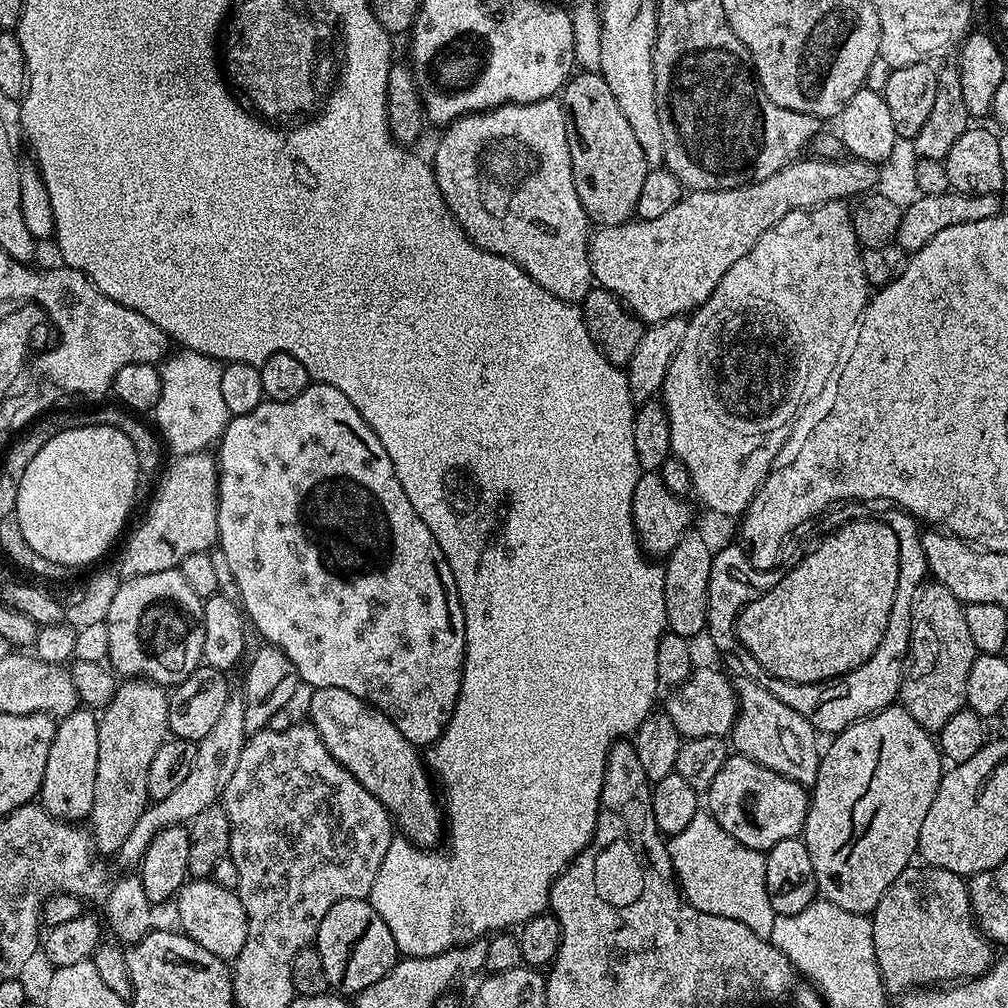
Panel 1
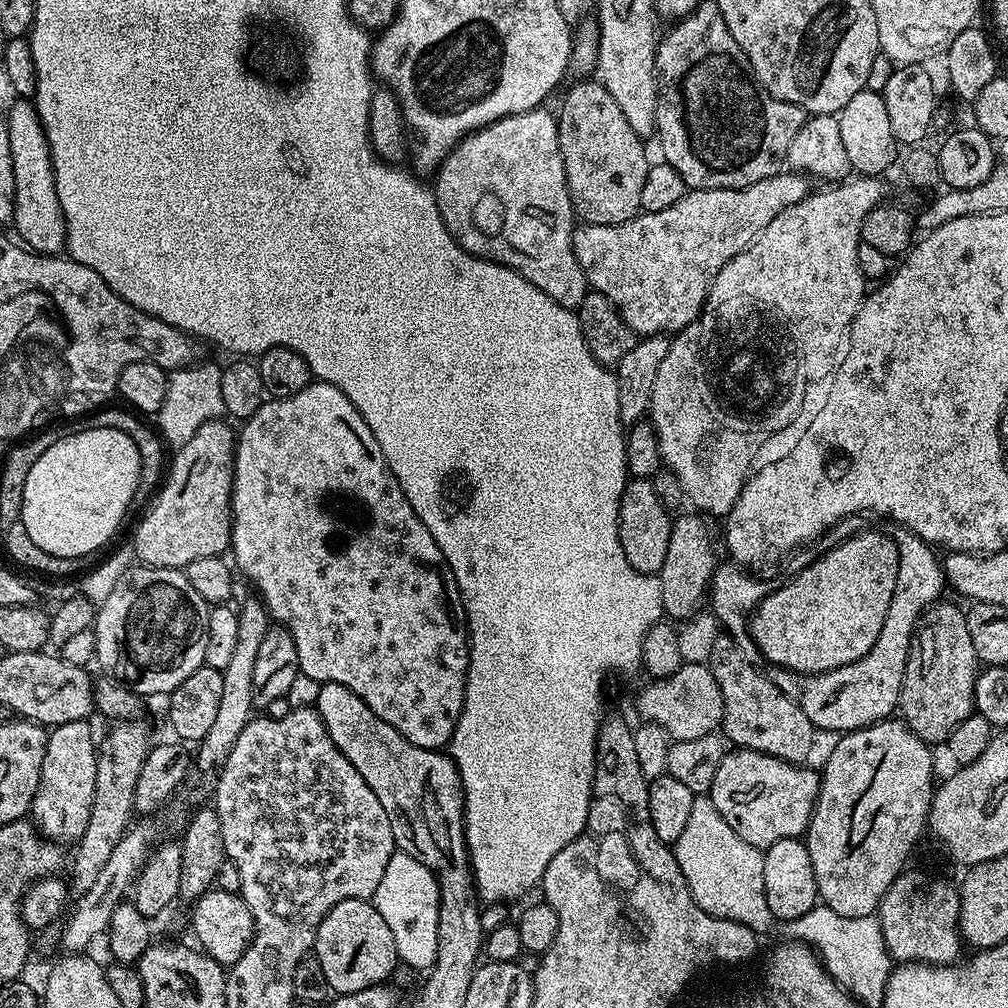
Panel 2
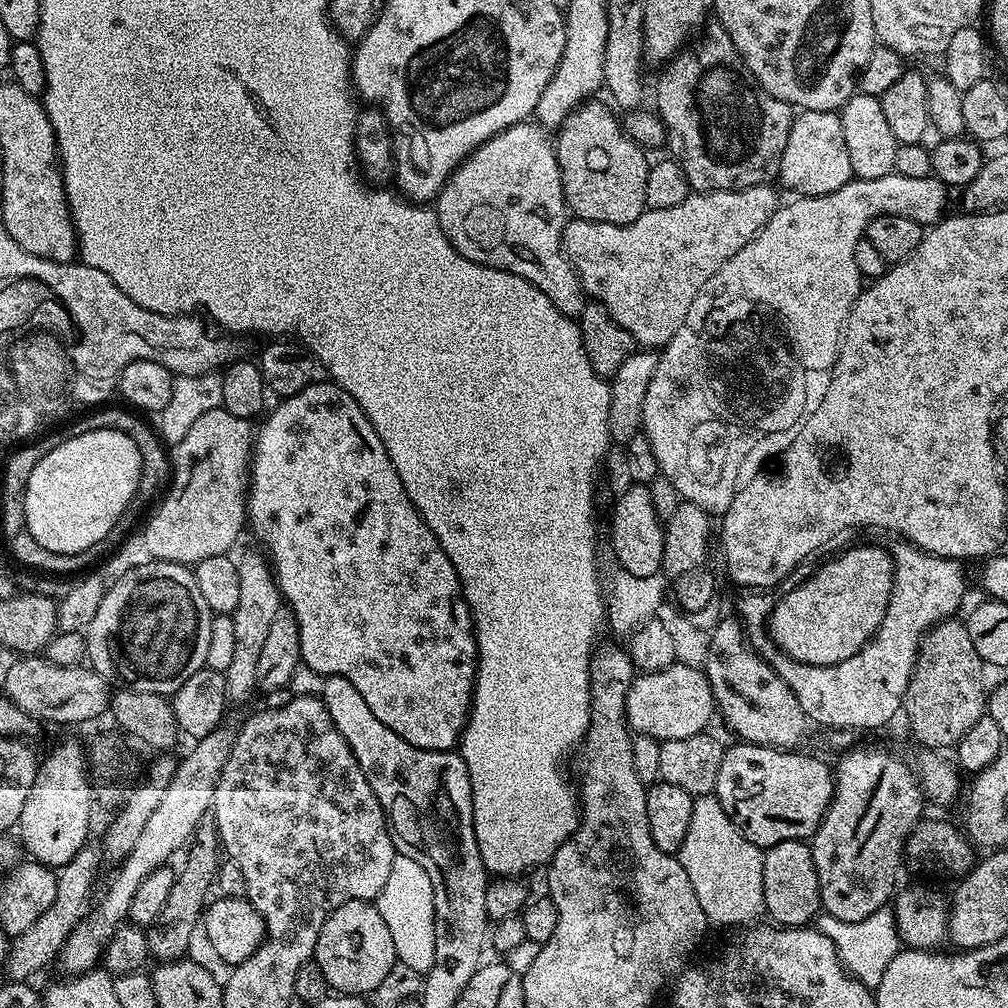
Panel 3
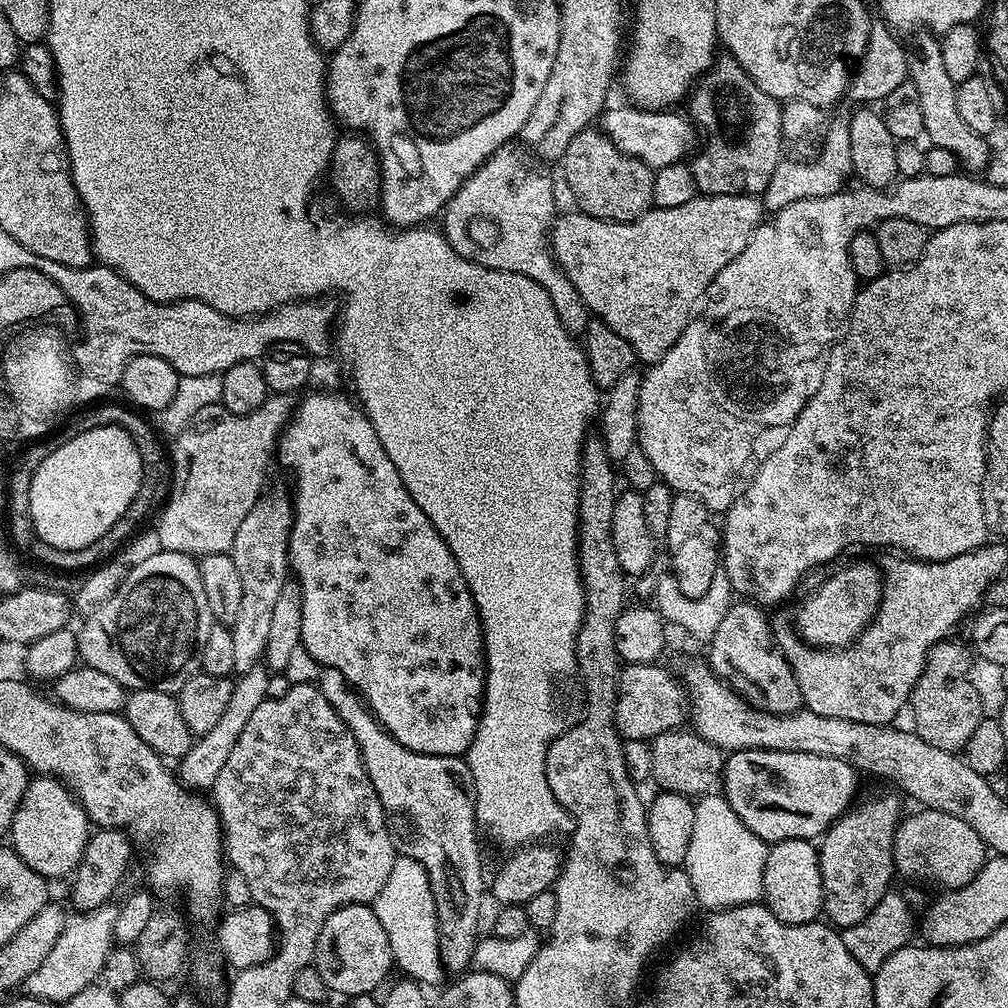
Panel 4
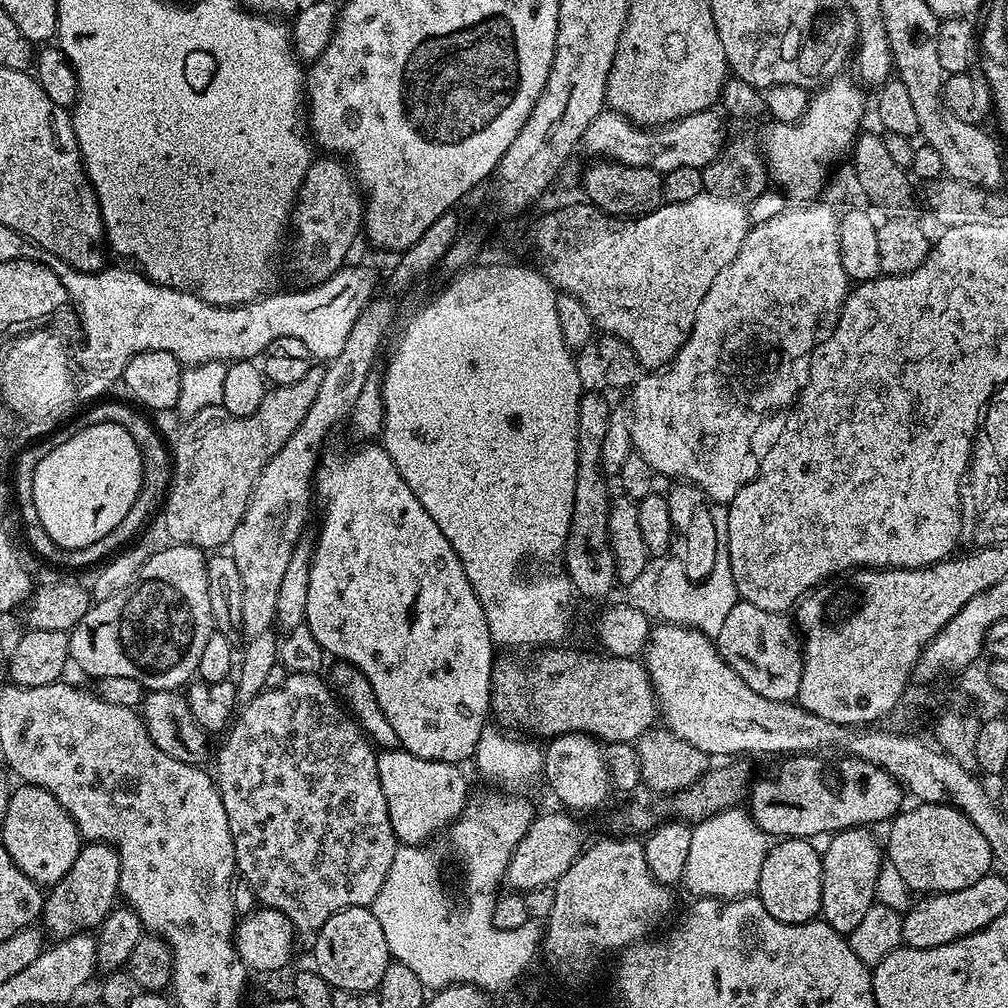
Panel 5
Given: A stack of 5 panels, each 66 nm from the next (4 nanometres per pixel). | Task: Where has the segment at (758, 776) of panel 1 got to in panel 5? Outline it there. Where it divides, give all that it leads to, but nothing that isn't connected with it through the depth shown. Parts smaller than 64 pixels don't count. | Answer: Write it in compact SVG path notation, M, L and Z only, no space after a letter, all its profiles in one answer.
M792 754L750 788L752 820L772 838L817 838L843 832L846 828L873 826L891 821L906 800L900 784L886 770L857 756L841 755L841 760L827 760L824 754Z

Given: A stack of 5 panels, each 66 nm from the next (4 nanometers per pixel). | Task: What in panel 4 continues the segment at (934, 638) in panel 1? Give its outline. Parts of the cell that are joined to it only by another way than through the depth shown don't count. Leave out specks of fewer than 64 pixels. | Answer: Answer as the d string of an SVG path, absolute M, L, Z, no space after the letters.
M953 639L936 643L927 654L924 670L915 684L908 703L912 710L913 731L924 742L947 753L961 753L970 740L978 722L984 718L982 700L968 676L971 651Z

